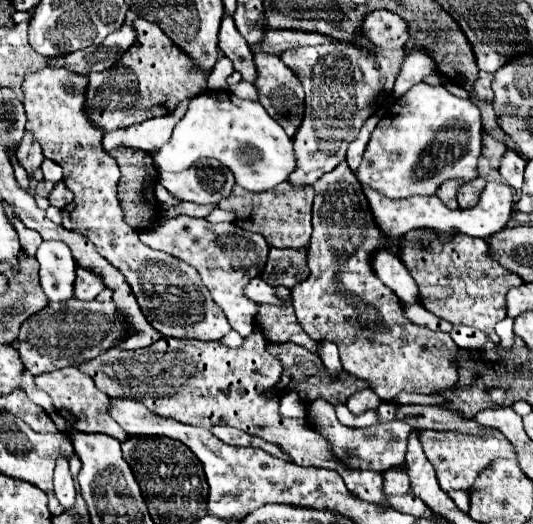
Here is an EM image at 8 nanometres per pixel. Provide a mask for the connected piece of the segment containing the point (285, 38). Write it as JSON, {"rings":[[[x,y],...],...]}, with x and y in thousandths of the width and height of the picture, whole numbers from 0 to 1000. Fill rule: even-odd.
{"rings":[[[503,57],[488,92],[499,103],[522,107],[522,99],[533,99],[552,88],[593,88],[593,84],[615,84],[615,80],[630,80],[630,76],[619,69],[589,65],[589,61],[574,65],[574,61],[555,61],[555,57]]]}

